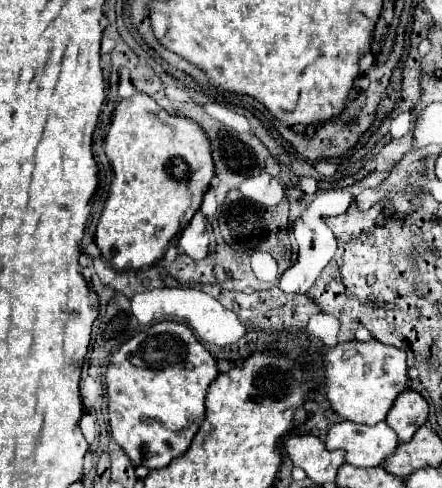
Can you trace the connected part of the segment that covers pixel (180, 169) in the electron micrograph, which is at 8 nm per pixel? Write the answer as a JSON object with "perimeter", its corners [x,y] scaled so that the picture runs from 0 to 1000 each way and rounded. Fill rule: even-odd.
{"perimeter":[[[308,186],[294,203],[281,203],[262,215],[253,260],[235,285],[235,305],[253,338],[253,379],[222,453],[217,502],[231,527],[258,551],[339,547],[357,539],[376,510],[403,494],[412,469],[452,428],[457,404],[471,391],[475,367],[484,363],[475,289],[443,248],[421,240],[385,240],[344,199]]]}

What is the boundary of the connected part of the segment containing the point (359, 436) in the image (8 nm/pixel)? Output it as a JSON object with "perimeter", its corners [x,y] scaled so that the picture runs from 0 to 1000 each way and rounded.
{"perimeter":[[[796,863],[760,867],[733,904],[738,920],[774,920],[778,945],[805,957],[864,953],[900,912],[896,887],[864,863],[842,875],[810,871]]]}

